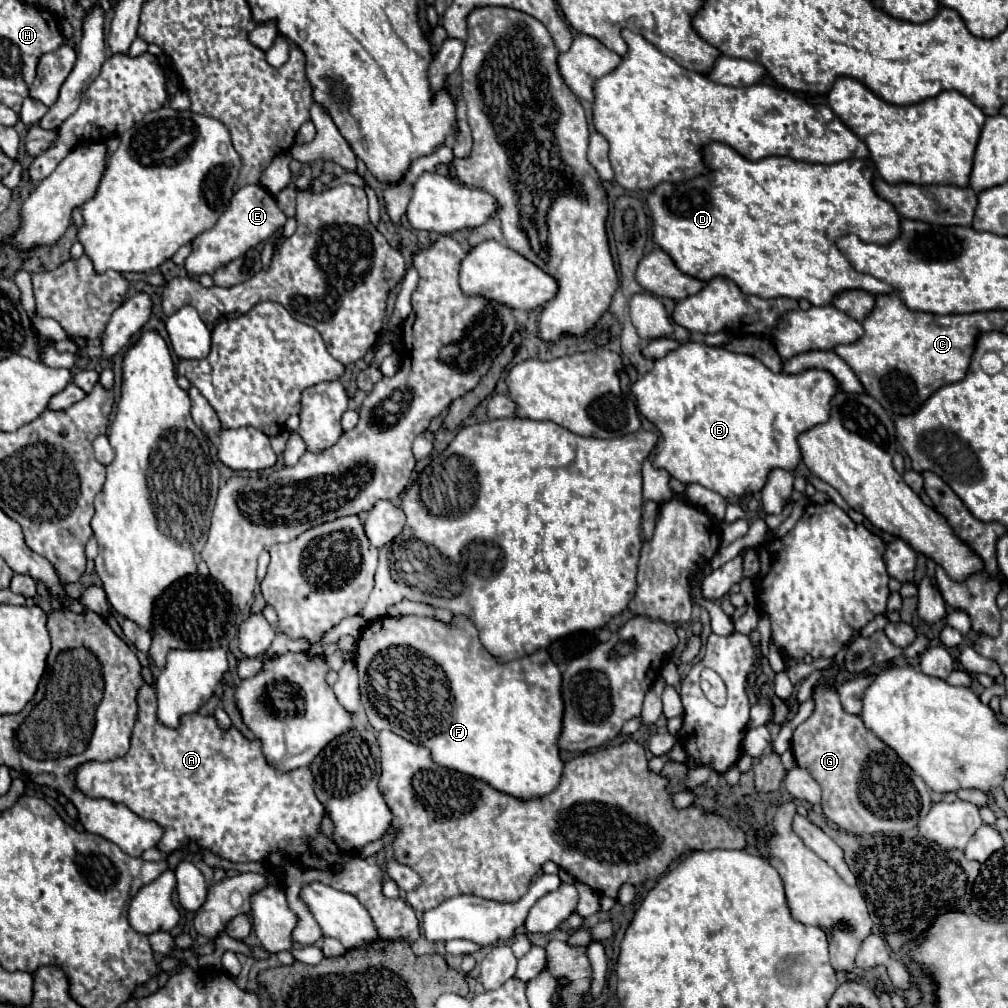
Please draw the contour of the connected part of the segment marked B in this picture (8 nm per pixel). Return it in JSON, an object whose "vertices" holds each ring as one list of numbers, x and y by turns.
{"vertices":[[688,342,688,344,682,344,678,350,674,352,668,352,664,358,656,360,654,362,654,370,640,376,634,386,632,386,632,392,638,400,638,408,640,412,660,430,662,434,662,448,660,452,654,456,652,464,656,468,664,468,670,476,682,480,682,482,688,482,688,484,700,484,708,490,714,490,718,492,720,496,724,498,734,498,734,496,744,496,744,494,754,494,754,492,760,492,768,480,768,474,774,470,774,468,782,468,782,470,796,470,796,466,800,464,802,456,800,456,800,444,798,444,798,438,800,438,800,432,808,432,808,428,814,428,816,424,824,424,828,422,828,412,830,412,830,400,832,396,836,396,836,392,840,392,840,386,838,386,838,380,828,372,828,370,806,370,802,374,774,374,770,372,760,360,752,358,752,356,746,356,746,354,734,354,734,352,728,352,724,348,718,348,718,346,708,346,708,344,698,344,698,342]]}

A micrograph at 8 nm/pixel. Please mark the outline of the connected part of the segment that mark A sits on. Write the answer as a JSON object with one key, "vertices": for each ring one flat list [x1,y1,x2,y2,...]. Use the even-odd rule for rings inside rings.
{"vertices":[[144,684,138,690,138,718,132,732,132,744,124,758,110,760,110,762,86,762,76,772,78,788,92,798,108,798,112,802,122,802,134,814,154,820,164,828,164,836,160,838,158,850,170,854,182,848,188,842,198,844,220,858,230,862,264,862,282,878,286,898,290,908,298,914,298,926,292,932,294,942,300,944,314,944,322,938,320,926,316,924,312,912,304,900,300,900,300,892,304,884,310,882,324,882,332,884,342,892,348,892,360,900,360,904,370,912,378,936,382,940,404,940,408,944,418,940,418,918,412,908,400,898,386,898,382,894,382,868,376,862,376,856,362,858,358,852,344,852,332,836,322,834,320,822,324,818,324,806,316,800,316,792,312,788,312,770,310,768,296,768,290,772,278,772,272,768,262,754,260,740,248,740,238,728,220,728,214,716,200,716,190,714,182,718,180,728,170,730,156,720,156,694,150,684],[300,852,310,852,312,864,306,866,300,862]]}

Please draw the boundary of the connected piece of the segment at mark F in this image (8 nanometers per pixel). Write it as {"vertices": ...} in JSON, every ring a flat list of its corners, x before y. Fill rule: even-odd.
{"vertices":[[398,616,398,618,382,618,376,622,368,622,364,632,358,640,358,654,354,658,358,676,360,676,360,696,364,710,368,714,368,720,374,730,392,730,394,734,418,744,426,746,432,752,432,760,444,768,452,768,456,772,474,776,478,780,484,780,492,788,516,796,518,800,532,800,536,796,546,796,560,784,562,772,564,772,564,760,560,756,560,748,556,748,556,740,560,738,560,720,564,718,564,700,560,700,560,670,554,664,548,650,538,650,530,656,524,656,520,660,498,664,480,644,478,630,466,616,454,616,452,622,440,622,436,618,422,618,422,616]]}

